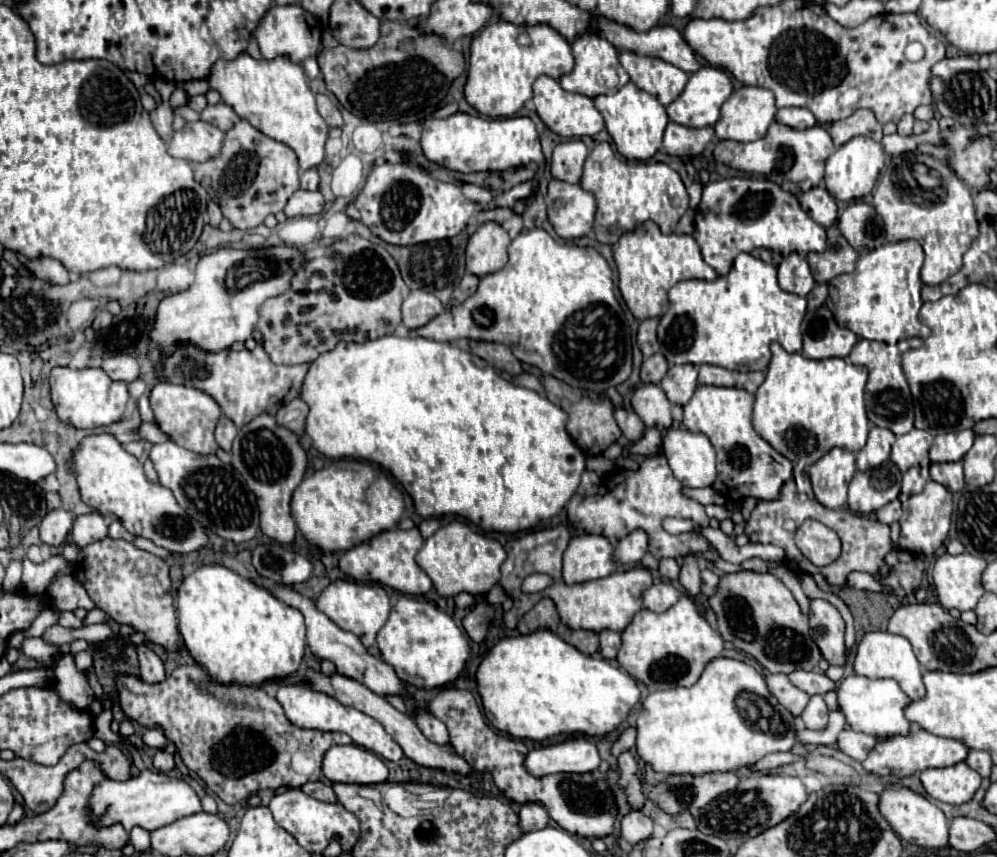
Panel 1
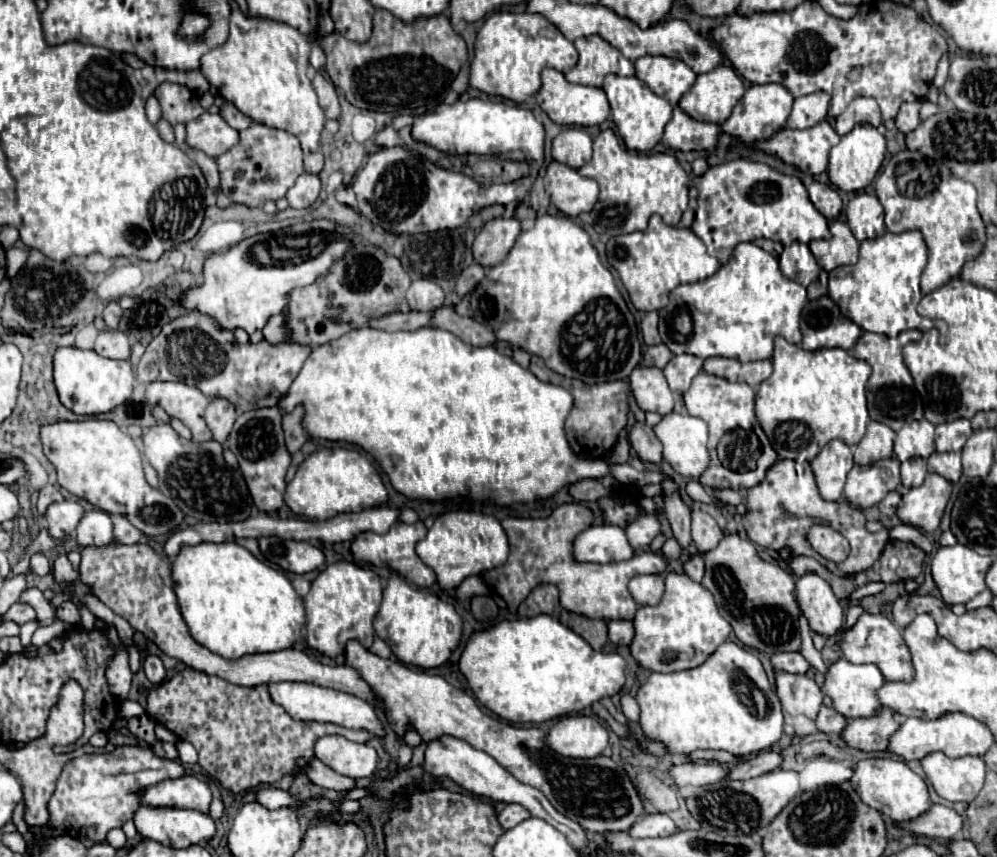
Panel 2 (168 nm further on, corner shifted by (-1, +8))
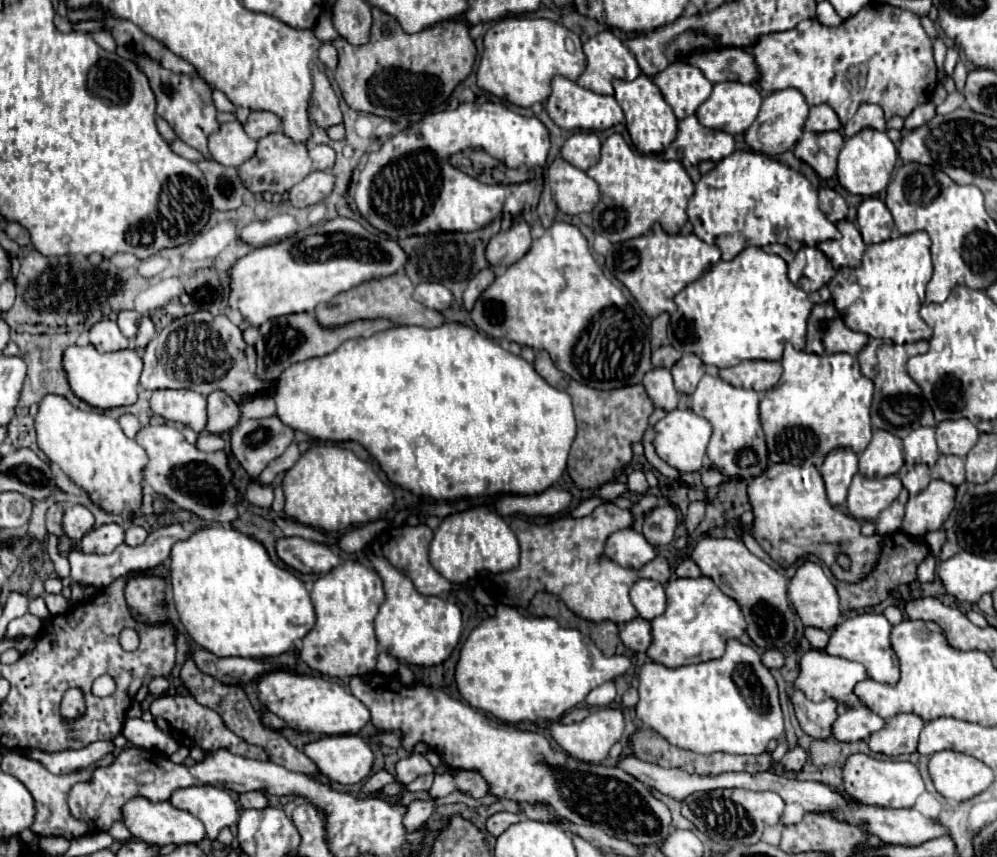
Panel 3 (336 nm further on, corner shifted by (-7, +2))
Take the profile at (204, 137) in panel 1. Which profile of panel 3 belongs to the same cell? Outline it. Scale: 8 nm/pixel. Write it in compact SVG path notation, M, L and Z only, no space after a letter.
M240 121L222 123L220 131L210 135L208 151L214 161L238 167L248 157L252 157L252 153L256 153L256 141L246 135L244 125Z

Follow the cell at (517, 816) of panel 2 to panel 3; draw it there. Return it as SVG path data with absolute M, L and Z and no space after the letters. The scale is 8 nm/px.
M494 813L492 817L486 819L486 831L494 837L498 837L500 833L504 833L510 825L518 823L522 817L518 813Z

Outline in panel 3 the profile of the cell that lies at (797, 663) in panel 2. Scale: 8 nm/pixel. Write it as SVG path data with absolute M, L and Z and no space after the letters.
M768 649L762 653L762 663L768 669L780 669L780 667L784 667L784 655L778 649Z

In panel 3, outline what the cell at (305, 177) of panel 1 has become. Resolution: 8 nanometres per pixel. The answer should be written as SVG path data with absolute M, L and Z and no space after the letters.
M316 145L310 149L310 157L314 163L314 169L318 171L330 171L334 165L334 149L328 145Z

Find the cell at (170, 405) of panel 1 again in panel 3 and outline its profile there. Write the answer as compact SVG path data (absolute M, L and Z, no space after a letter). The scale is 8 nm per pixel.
M156 389L150 409L168 421L192 427L196 433L206 427L206 399L190 389Z

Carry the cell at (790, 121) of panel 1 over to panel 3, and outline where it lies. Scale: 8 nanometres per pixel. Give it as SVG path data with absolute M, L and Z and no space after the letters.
M816 105L810 109L808 121L806 121L806 129L814 131L814 133L822 133L822 131L838 131L840 119L836 117L834 109L830 109L828 105Z

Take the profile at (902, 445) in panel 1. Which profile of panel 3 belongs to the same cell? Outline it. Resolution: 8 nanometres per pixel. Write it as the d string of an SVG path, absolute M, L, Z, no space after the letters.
M920 427L920 429L914 429L904 439L904 459L908 467L916 463L926 463L928 467L932 467L936 463L936 459L940 457L940 451L936 447L934 435L936 435L934 427Z

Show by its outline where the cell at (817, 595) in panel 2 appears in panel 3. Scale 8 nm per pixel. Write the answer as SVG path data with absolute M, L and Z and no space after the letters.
M804 561L796 569L794 577L788 581L788 599L804 627L810 625L832 631L840 621L836 587L814 561Z

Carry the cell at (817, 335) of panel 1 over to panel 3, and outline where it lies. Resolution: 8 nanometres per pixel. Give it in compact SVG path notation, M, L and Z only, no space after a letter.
M832 303L814 305L810 319L808 319L808 339L806 339L806 351L816 355L828 355L828 353L848 353L856 355L868 341L868 335L852 331L844 325L838 311L832 307Z

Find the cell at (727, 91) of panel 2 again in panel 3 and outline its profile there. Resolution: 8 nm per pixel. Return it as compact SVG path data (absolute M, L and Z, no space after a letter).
M726 81L714 85L712 95L700 105L696 117L704 127L740 135L754 123L760 105L762 95L754 85Z

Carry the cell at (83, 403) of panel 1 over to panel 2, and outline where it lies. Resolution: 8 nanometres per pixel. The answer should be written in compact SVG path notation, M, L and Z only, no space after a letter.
M62 347L54 355L54 385L60 403L76 415L100 415L116 409L132 395L134 373L128 361L114 361L100 357L94 351L76 347Z

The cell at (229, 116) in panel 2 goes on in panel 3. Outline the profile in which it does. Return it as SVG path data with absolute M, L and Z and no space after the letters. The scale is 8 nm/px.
M254 111L254 113L248 117L244 129L246 129L246 133L248 133L252 139L258 141L258 139L262 139L262 137L266 137L266 135L270 135L270 133L280 131L280 129L282 129L282 121L280 121L274 113Z

